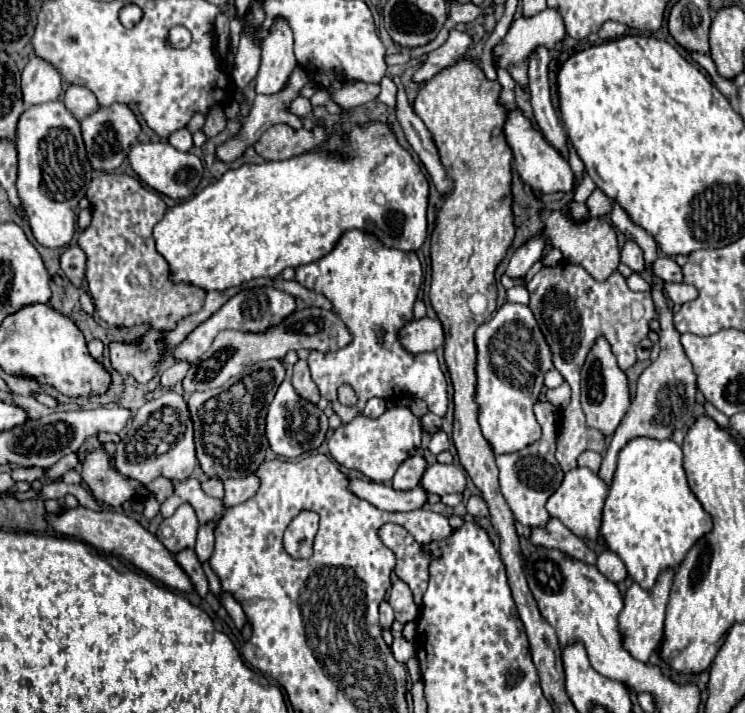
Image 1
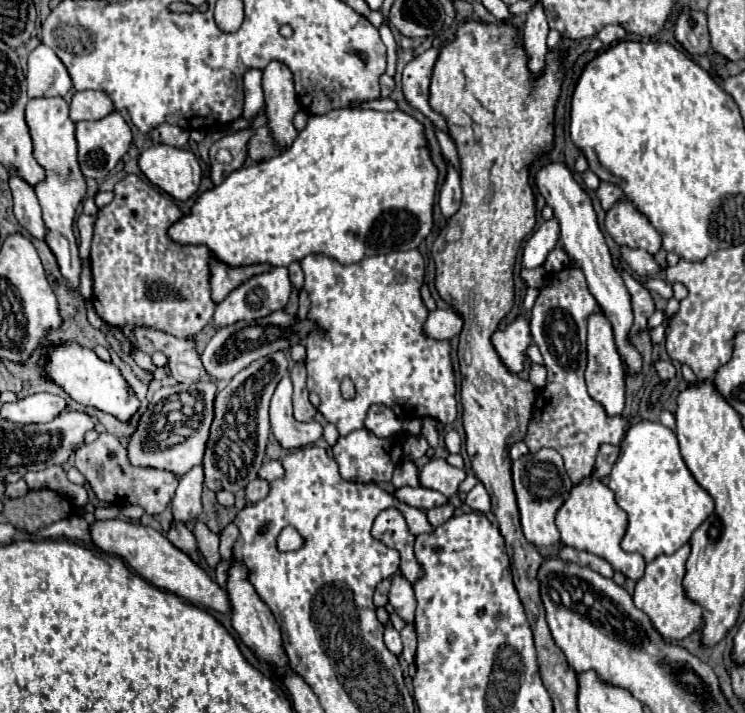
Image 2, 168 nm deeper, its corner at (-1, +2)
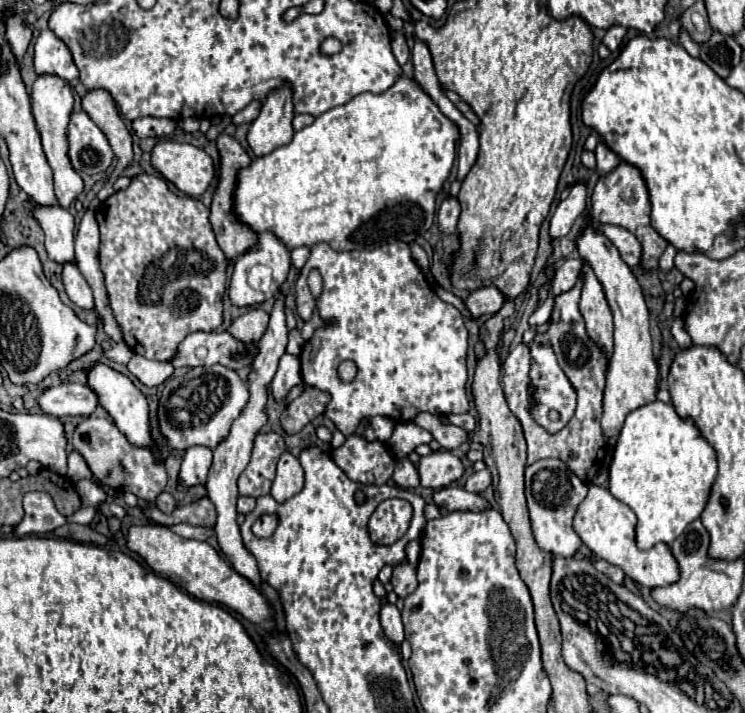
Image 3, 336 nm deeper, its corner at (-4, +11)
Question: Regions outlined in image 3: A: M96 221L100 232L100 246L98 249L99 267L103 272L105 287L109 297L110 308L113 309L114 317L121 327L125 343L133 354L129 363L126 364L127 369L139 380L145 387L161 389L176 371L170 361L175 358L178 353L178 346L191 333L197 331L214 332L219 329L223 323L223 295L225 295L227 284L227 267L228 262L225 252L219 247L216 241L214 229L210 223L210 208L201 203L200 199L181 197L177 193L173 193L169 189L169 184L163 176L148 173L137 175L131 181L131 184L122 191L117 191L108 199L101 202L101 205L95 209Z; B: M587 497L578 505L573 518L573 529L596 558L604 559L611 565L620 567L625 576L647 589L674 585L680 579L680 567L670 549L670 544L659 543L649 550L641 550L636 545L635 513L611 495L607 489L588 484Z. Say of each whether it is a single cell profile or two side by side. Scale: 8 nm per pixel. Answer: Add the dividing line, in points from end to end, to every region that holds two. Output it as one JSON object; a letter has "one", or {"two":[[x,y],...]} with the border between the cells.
{"A":{"two":[[134,354],[141,354],[147,358],[169,362]]},"B":"one"}

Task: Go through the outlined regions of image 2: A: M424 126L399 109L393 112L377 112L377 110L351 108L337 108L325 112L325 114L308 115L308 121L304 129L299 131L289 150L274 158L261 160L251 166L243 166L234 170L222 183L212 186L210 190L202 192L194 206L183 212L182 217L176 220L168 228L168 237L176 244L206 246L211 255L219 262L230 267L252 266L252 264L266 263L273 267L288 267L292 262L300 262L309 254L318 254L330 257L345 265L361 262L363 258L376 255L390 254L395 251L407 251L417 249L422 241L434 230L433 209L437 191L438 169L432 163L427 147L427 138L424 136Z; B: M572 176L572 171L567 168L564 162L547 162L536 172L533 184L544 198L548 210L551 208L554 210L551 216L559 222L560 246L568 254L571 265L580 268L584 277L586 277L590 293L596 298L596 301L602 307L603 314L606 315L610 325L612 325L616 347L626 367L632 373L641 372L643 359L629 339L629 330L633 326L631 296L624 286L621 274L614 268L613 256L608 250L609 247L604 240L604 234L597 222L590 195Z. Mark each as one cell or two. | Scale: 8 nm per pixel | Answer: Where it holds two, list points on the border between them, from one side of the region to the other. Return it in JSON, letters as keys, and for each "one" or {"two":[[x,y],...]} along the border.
{"A":"one","B":"one"}

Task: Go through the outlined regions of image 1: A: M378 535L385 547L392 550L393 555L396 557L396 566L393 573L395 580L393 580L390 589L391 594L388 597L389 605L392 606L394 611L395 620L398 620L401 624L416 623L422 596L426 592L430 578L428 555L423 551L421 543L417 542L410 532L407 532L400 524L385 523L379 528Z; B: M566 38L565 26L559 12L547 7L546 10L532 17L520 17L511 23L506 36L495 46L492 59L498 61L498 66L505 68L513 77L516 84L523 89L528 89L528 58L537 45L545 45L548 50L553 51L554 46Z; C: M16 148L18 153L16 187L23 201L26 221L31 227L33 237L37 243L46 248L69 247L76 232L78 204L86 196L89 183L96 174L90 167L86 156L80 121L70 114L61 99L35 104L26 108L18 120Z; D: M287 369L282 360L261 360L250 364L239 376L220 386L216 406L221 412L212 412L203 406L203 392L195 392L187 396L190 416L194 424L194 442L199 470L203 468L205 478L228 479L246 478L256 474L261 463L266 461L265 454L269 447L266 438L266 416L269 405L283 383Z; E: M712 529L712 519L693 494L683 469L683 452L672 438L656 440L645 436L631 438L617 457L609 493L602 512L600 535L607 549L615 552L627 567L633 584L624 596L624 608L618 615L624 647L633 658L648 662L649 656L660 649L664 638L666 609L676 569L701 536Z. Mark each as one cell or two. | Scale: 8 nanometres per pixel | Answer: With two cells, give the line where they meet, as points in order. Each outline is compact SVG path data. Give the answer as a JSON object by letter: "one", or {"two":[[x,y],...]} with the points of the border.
{"A":{"two":[[395,578],[399,578],[408,587],[413,600],[419,607]]},"B":"one","C":"one","D":"one","E":{"two":[[675,569],[667,567],[648,588],[642,587],[635,581],[633,582]]}}

